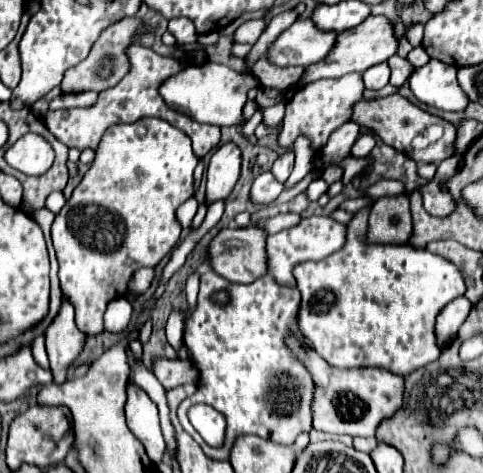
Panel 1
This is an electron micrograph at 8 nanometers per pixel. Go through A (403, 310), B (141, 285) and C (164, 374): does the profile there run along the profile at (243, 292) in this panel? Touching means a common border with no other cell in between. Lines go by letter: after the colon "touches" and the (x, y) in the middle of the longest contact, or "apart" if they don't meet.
A: touches (299, 309)
B: apart
C: touches (196, 371)

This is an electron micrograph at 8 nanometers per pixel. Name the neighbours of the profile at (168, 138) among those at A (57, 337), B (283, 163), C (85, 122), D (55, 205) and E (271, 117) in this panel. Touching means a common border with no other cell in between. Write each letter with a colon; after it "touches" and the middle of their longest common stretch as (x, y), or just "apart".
A: touches (74, 318)
B: apart
C: touches (149, 117)
D: touches (61, 207)
E: apart

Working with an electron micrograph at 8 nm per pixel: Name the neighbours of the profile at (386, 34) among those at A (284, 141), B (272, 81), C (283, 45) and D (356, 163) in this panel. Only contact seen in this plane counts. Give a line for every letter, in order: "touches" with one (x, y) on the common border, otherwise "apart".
A: touches (331, 78)
B: touches (301, 76)
C: touches (326, 54)
D: apart

